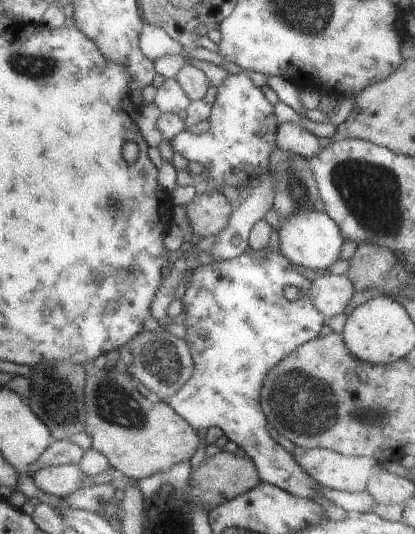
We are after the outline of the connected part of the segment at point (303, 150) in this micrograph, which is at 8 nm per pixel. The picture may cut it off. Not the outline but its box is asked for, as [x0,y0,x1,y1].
[273,122,328,158]

